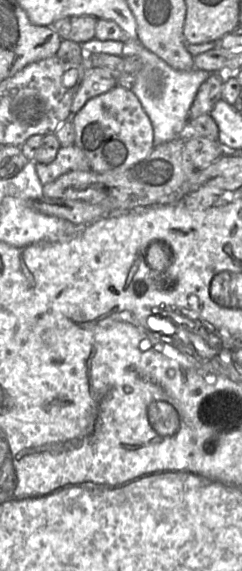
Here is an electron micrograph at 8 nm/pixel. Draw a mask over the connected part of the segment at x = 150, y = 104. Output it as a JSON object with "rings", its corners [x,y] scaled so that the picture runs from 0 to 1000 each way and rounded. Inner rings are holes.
{"rings":[[[384,67],[343,74],[335,77],[335,86],[355,96],[438,93],[488,98],[570,96],[583,102],[591,119],[558,128],[558,142],[541,158],[574,173],[628,217],[636,256],[653,256],[740,240],[740,231],[781,208],[781,193],[818,156],[835,145],[876,131],[872,126],[810,119],[781,124],[727,123],[607,88],[574,74],[525,72],[512,75],[475,70],[413,72]],[[645,124],[661,130],[665,154],[657,163],[632,165],[624,161],[624,144],[636,140],[636,128]]]}

